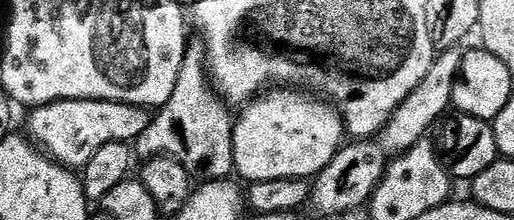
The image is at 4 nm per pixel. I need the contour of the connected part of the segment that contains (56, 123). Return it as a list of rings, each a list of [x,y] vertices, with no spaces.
[[[65,100],[64,102],[51,102],[45,106],[37,106],[31,111],[28,118],[27,137],[43,153],[47,154],[52,161],[57,162],[59,166],[67,166],[73,172],[83,171],[86,164],[105,144],[114,144],[115,142],[135,143],[137,138],[146,132],[146,128],[152,123],[153,115],[145,107],[131,106],[125,102],[107,102],[106,100]]]

